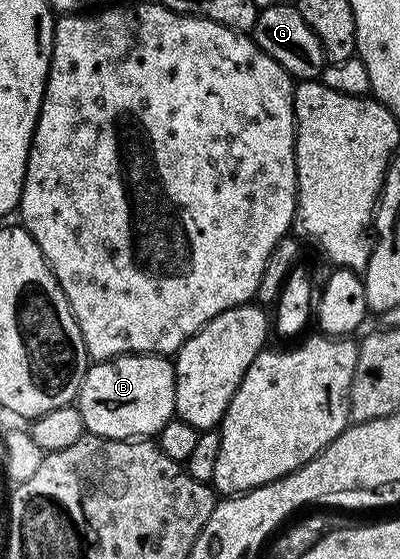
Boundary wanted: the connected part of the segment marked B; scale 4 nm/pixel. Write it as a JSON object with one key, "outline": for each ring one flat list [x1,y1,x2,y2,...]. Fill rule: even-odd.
{"outline":[[129,353,89,364,80,384,78,408,85,430,111,441,152,439,176,412,176,366,167,356]]}

